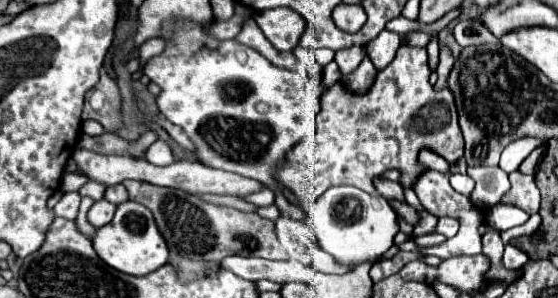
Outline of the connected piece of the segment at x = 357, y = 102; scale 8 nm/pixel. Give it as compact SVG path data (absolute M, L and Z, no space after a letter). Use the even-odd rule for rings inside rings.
M402 46L396 58L376 76L376 82L366 94L346 92L342 84L332 86L322 102L328 104L328 124L318 124L316 150L292 150L286 160L274 170L274 178L292 190L302 208L310 208L332 186L358 186L374 194L374 178L386 170L400 170L402 188L414 188L414 168L427 171L418 162L418 152L430 148L456 162L464 154L464 140L458 126L454 98L444 88L436 92L428 82L428 56L426 48ZM417 158L417 165L414 160Z

